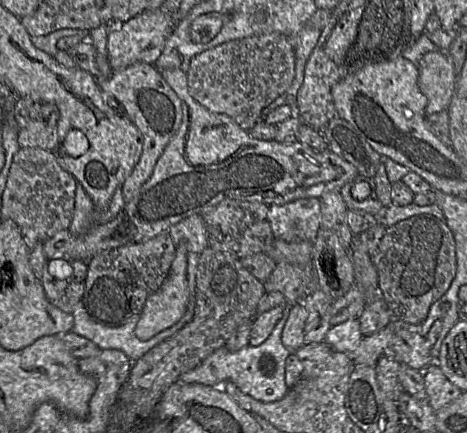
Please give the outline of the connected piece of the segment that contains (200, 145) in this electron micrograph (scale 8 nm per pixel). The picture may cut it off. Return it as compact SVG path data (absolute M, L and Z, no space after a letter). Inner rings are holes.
M160 69L160 72L165 81L188 106L178 133L165 147L150 178L125 203L118 215L109 220L101 220L104 210L96 210L100 218L87 232L74 234L68 228L44 241L42 250L48 261L65 259L70 262L75 260L88 262L103 252L128 244L148 241L157 235L167 233L173 225L190 216L200 215L204 210L224 200L278 205L303 198L319 199L324 193L340 192L344 185L359 176L354 165L329 149L319 152L297 141L284 144L275 140L264 141L253 138L249 131L242 129L231 117L212 112L197 102L189 93L187 76L181 69ZM58 241L69 242L63 247L57 247Z

